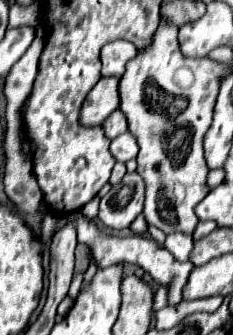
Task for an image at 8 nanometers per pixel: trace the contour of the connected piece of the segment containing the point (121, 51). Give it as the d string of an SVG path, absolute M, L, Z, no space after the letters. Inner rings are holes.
M115 40L103 46L101 50L101 76L115 76L121 78L127 60L131 60L137 54L135 44L127 40Z

